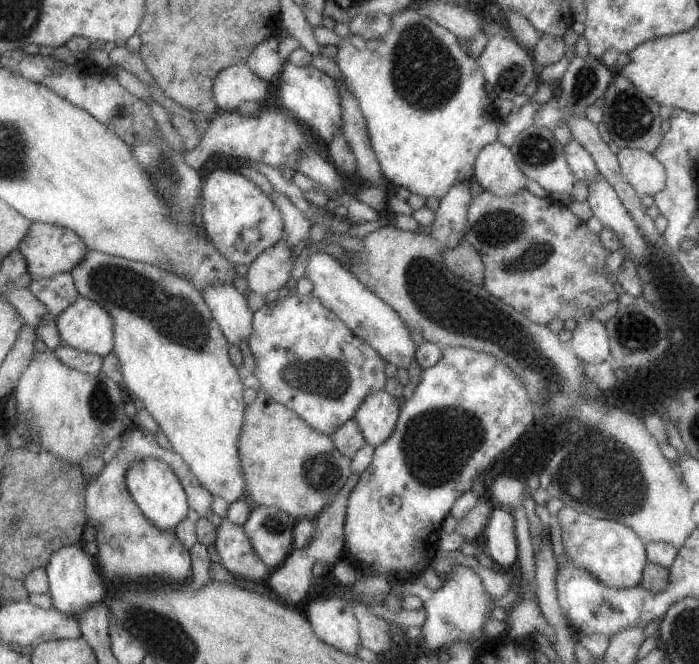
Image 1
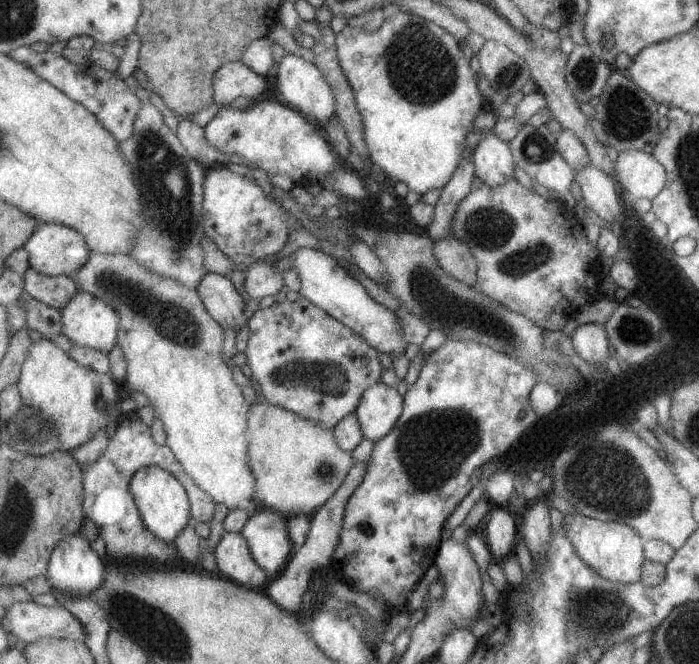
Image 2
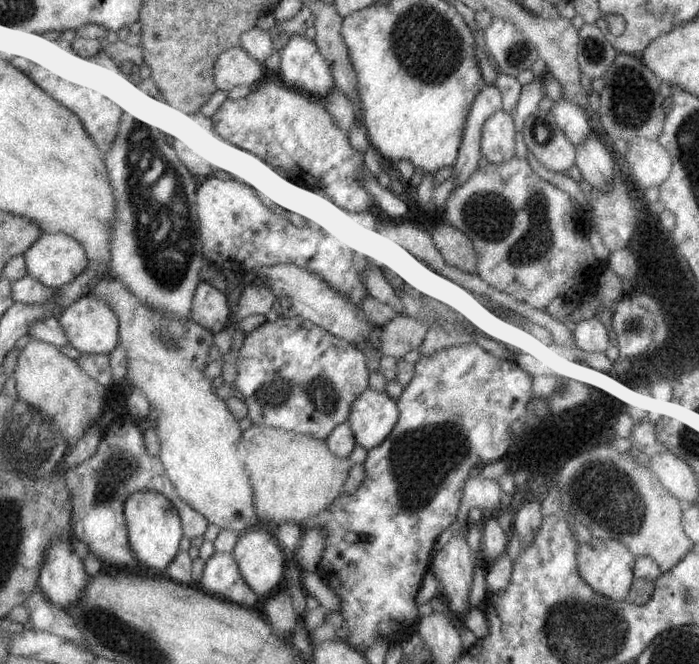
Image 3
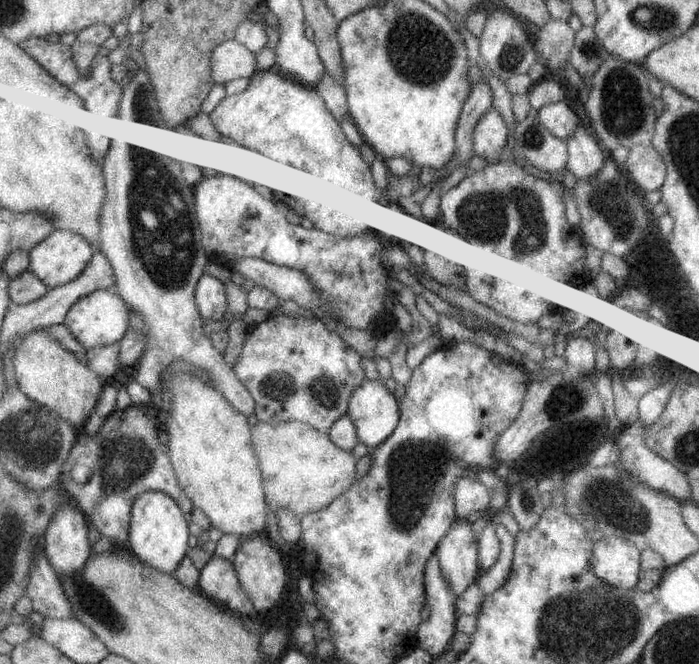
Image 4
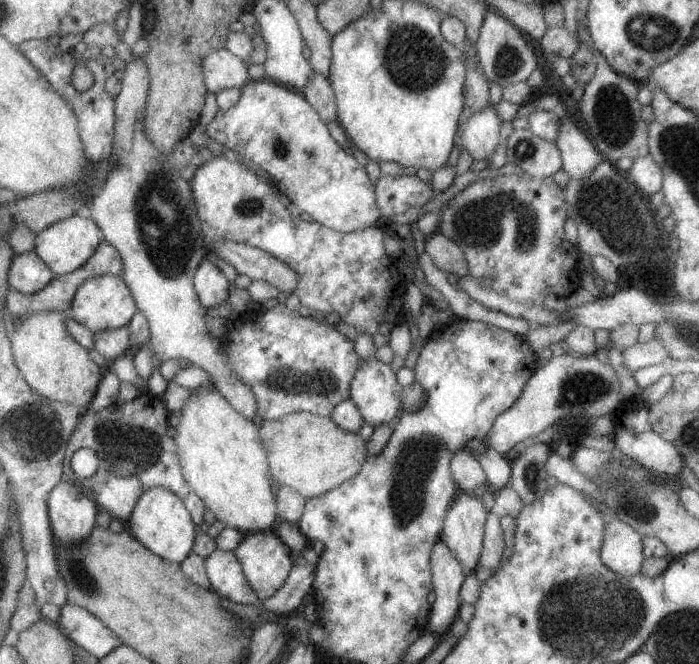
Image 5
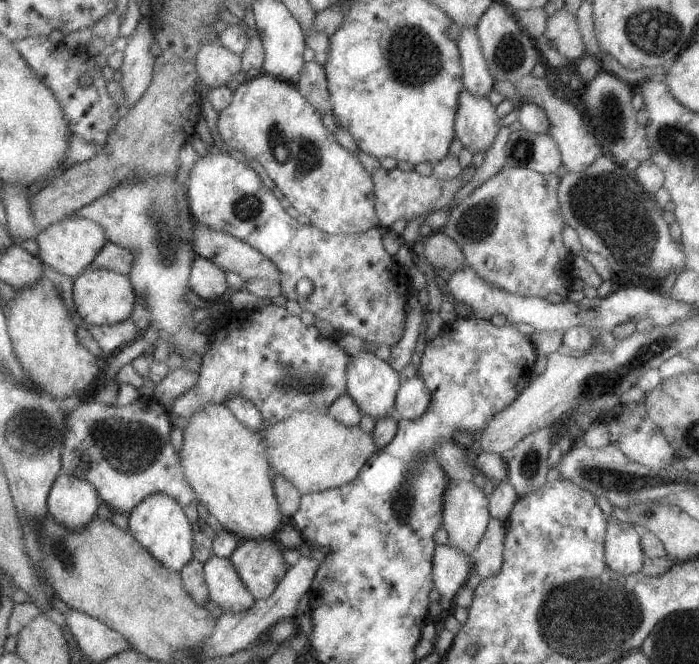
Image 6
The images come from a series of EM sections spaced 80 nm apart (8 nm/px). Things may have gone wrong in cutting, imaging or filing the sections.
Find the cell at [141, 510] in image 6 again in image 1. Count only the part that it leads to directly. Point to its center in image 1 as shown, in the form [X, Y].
[154, 484]

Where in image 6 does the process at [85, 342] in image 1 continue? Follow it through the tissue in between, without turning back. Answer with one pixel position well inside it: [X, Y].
[102, 297]

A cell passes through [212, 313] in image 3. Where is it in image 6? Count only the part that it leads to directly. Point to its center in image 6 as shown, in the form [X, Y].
[208, 280]

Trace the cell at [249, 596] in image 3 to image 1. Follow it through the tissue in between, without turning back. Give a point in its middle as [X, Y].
[233, 545]

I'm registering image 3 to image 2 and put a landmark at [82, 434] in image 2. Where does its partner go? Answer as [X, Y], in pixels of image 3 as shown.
[76, 446]

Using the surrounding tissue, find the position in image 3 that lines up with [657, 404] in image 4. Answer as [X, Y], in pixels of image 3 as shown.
[665, 384]

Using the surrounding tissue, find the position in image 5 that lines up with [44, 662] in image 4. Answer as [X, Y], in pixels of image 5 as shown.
[49, 648]

